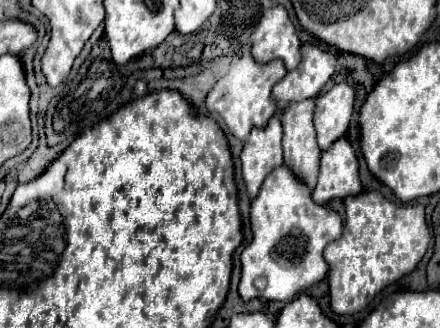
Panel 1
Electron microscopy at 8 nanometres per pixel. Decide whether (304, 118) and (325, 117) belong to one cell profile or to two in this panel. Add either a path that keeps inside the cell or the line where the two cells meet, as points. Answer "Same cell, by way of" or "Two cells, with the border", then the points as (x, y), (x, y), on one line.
Two cells, with the border (317, 97), (316, 109), (314, 114), (314, 126), (316, 127), (318, 146), (320, 146), (320, 148), (323, 151)

